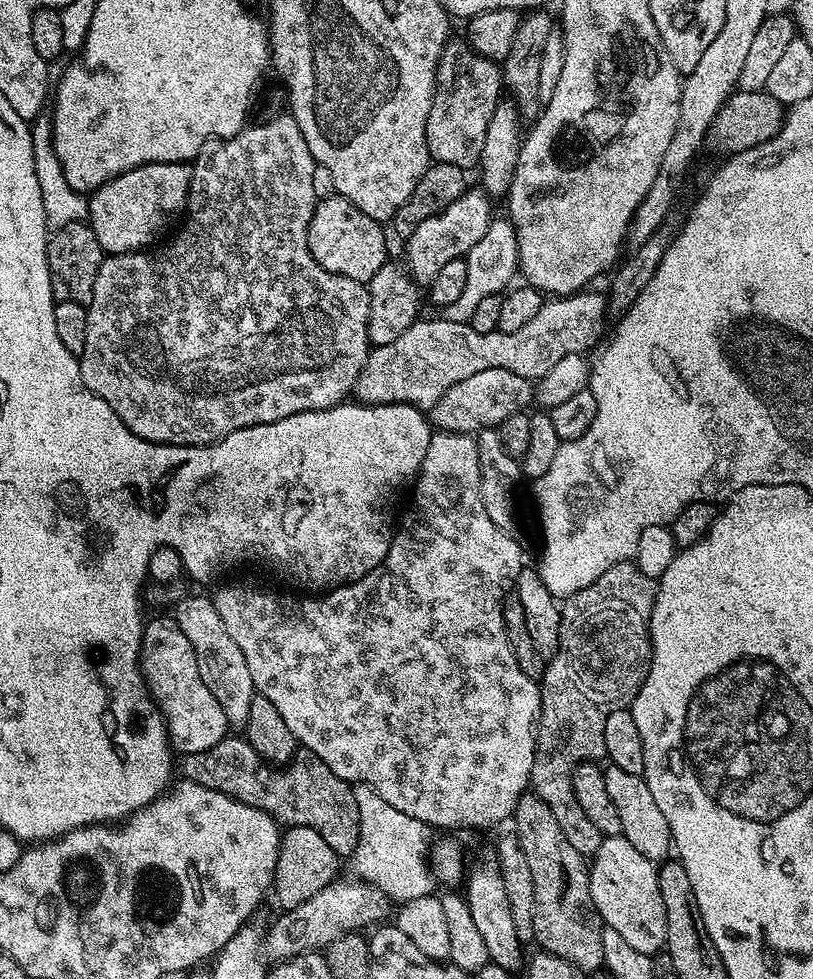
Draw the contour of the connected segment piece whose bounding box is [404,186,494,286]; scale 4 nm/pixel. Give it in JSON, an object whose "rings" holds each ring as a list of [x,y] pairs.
{"rings":[[[473,186],[465,190],[450,206],[446,206],[444,212],[437,216],[426,218],[406,238],[408,244],[404,248],[404,256],[409,276],[416,281],[417,285],[430,286],[434,278],[446,266],[446,262],[462,260],[468,251],[486,234],[486,230],[492,224],[494,213],[492,213],[493,201],[479,187]]]}

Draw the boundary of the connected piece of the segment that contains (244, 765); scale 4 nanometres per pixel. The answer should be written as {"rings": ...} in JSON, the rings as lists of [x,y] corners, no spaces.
{"rings":[[[235,735],[225,736],[218,746],[210,746],[210,750],[187,753],[181,759],[184,761],[178,764],[179,771],[180,768],[184,771],[183,779],[233,796],[238,802],[246,802],[246,806],[254,806],[270,814],[281,826],[306,826],[310,830],[318,830],[337,856],[351,857],[360,841],[358,802],[352,793],[353,785],[338,778],[338,774],[334,774],[318,754],[306,747],[297,747],[289,764],[273,766],[260,757],[247,739]]]}

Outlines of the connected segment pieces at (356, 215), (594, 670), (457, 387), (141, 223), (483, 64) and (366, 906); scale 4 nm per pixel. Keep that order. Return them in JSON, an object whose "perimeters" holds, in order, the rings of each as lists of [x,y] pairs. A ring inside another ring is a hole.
{"perimeters":[[[[333,194],[317,199],[308,227],[310,254],[314,262],[318,262],[318,266],[325,268],[329,274],[338,274],[367,285],[390,260],[388,240],[380,228],[383,228],[381,221],[362,214],[362,210],[344,196]]],[[[625,562],[610,566],[610,570],[606,570],[598,582],[586,586],[586,590],[571,593],[560,609],[558,650],[554,658],[547,661],[544,679],[539,681],[540,715],[530,788],[550,806],[550,814],[554,814],[562,834],[566,834],[566,842],[585,858],[595,854],[604,836],[598,826],[586,818],[586,810],[578,806],[572,773],[580,764],[605,759],[606,718],[614,714],[614,710],[631,705],[648,673],[652,641],[648,626],[642,626],[644,600],[640,602],[645,578],[646,574],[636,574],[635,563]],[[606,606],[608,610],[616,610],[618,618],[604,618]]],[[[482,370],[482,374],[474,374],[450,386],[430,410],[430,420],[441,432],[461,432],[470,436],[483,428],[496,428],[510,418],[510,414],[525,411],[533,400],[533,381],[522,378],[522,374],[510,370]]],[[[183,163],[143,164],[106,182],[88,200],[86,220],[92,225],[98,246],[110,256],[151,249],[157,243],[156,235],[185,211],[191,181],[191,167]]],[[[453,39],[445,44],[444,53],[440,56],[436,71],[436,89],[426,118],[426,146],[428,155],[435,163],[458,166],[465,170],[479,165],[482,145],[486,143],[486,126],[494,114],[496,104],[502,99],[502,68],[495,60],[479,56],[468,47],[463,39]]],[[[337,878],[330,886],[318,890],[314,898],[302,902],[302,906],[279,913],[281,916],[269,926],[268,932],[266,928],[264,936],[264,950],[269,961],[283,962],[298,954],[320,952],[346,934],[383,925],[389,919],[394,904],[382,890],[364,880],[347,879]]]]}

